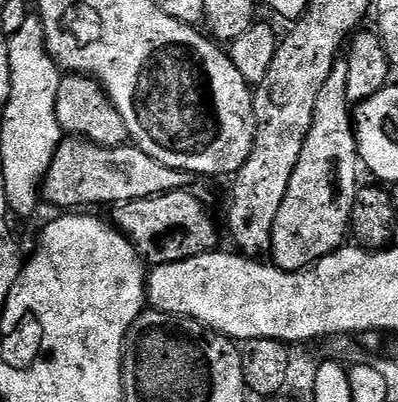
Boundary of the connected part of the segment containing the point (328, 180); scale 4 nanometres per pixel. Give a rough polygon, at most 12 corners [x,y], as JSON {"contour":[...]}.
{"contour":[[339,57],[272,225],[273,266],[347,242],[360,186]]}

